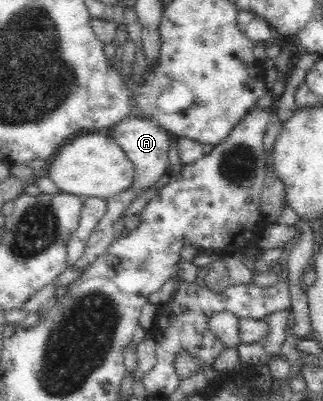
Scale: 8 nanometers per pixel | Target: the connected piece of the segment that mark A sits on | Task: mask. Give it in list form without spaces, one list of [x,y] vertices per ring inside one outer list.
[[[126,117],[111,129],[114,131],[114,140],[134,165],[135,177],[132,187],[142,192],[155,185],[169,164],[167,151],[171,144],[171,133],[147,117]]]

